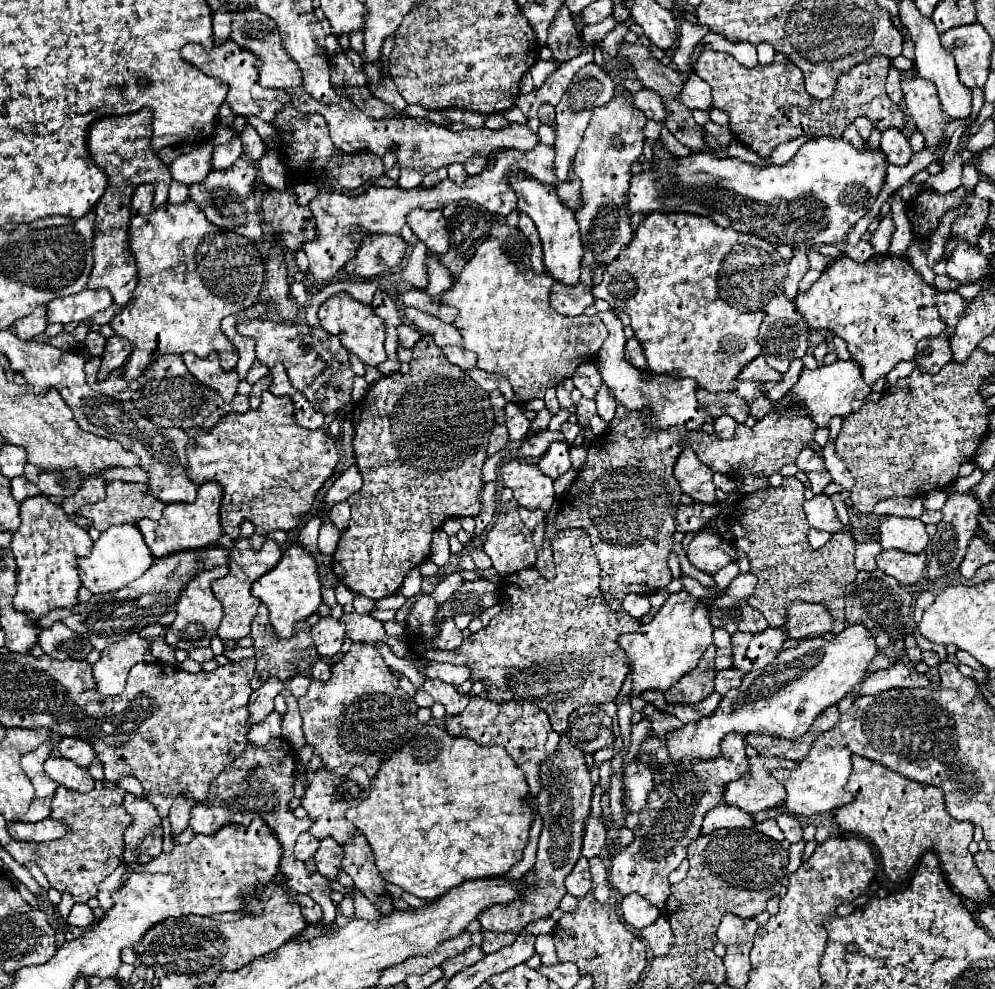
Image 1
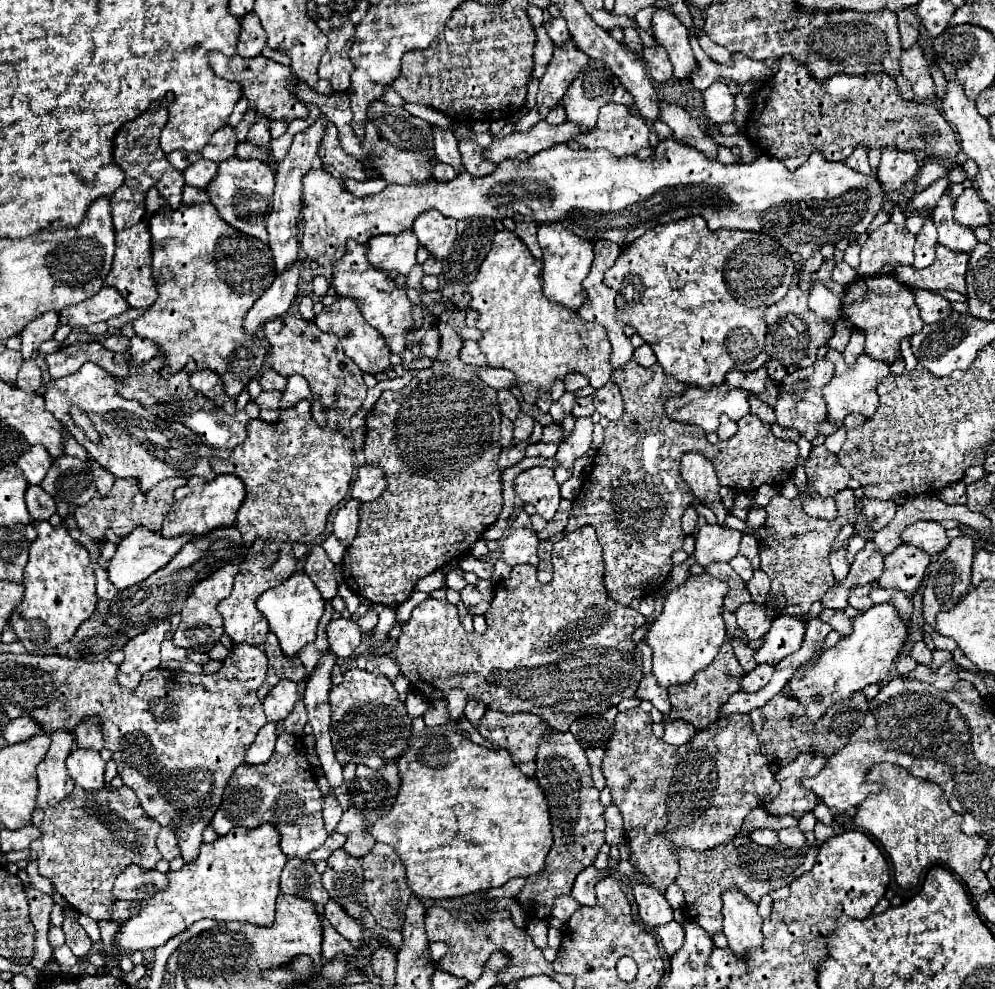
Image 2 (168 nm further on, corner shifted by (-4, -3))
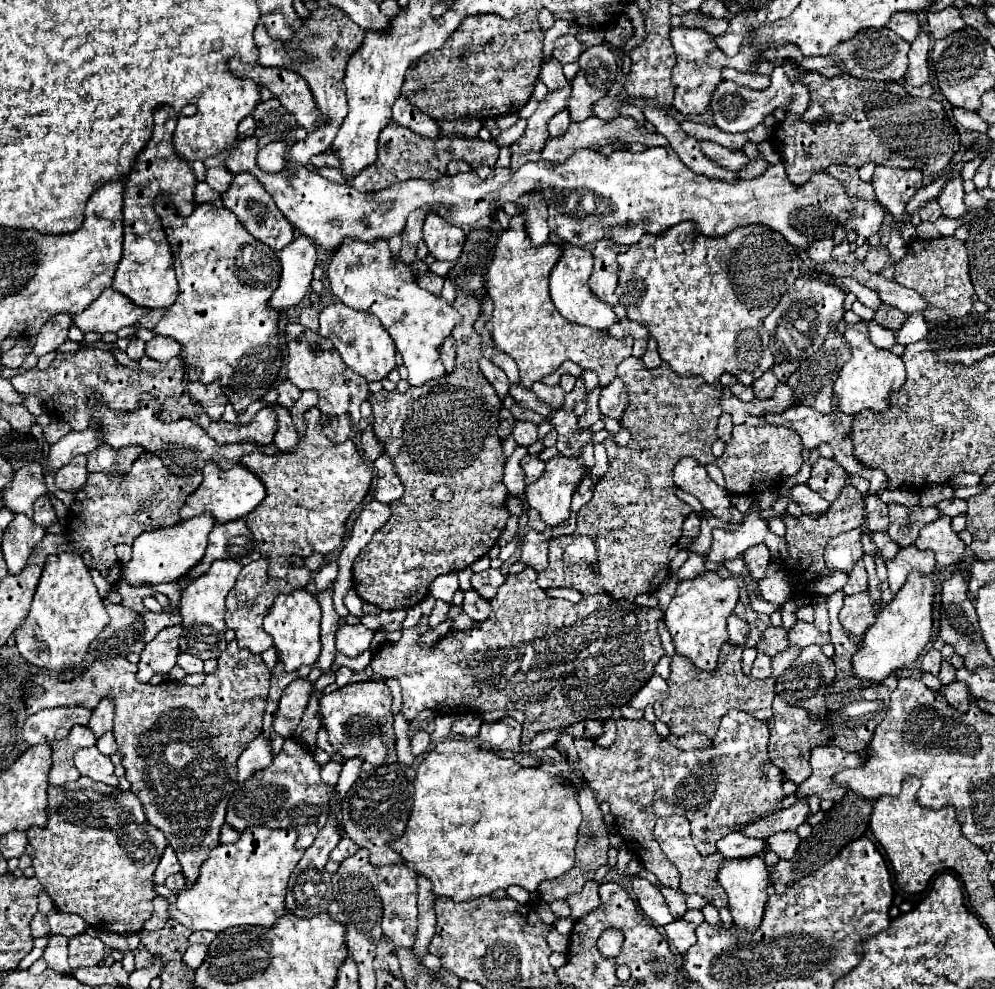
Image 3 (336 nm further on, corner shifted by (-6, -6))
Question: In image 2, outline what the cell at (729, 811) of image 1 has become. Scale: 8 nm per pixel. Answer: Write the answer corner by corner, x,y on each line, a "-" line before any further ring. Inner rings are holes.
758,807
758,809
754,809
746,819
744,819
744,825
742,825
742,831
744,833
750,833
750,831
756,831
756,829
762,829
762,827
766,827
766,829
772,829
772,831
778,831
780,827
790,827
790,825
796,825
798,823
798,819
794,819
794,817
776,817
776,815
772,815
772,813
768,813
768,811
764,811
762,807

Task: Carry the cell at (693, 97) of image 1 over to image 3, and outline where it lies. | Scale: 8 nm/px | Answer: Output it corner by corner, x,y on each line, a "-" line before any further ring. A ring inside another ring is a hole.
778,66
778,68
774,68
774,72
770,76
770,86
762,92
738,86
734,82
720,82
718,88
710,96
710,110
714,116
714,124
720,130
724,130
724,132
748,132
756,124
760,124
764,120
764,116
772,114
778,106
782,106
784,110
790,110
794,114
802,114
808,108
808,102
810,102
810,98
808,98
806,86
802,86
800,82
792,84
786,78
784,70

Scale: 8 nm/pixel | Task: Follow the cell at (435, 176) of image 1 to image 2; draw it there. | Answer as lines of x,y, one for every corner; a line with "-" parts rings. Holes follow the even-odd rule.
436,163
432,175
434,175
436,179
440,179
440,181
448,181
448,179
454,179
454,177
458,175
458,169
454,169
454,167
448,165
448,163

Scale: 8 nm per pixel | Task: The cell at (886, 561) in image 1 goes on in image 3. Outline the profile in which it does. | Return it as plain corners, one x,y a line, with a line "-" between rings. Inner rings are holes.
910,546
910,548
902,548
896,554
896,558
886,560
886,568
888,568
890,590
896,594
906,582
906,576
910,572
916,570
922,574
932,574
936,570
936,560
934,560
934,552
918,550
916,546

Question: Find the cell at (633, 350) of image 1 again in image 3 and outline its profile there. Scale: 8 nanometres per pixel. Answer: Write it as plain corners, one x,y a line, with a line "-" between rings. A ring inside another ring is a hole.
648,338
648,350
646,350
646,354
644,354
644,364
648,366
648,368
656,368
656,366
660,366
660,356
658,356
658,348
656,348
656,340
652,340
652,338

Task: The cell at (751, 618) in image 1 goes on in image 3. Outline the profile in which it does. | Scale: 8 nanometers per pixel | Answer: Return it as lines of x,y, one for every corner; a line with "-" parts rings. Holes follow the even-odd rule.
736,614
728,616
728,634
730,634
730,644
742,646
748,640
748,624
746,620
738,618

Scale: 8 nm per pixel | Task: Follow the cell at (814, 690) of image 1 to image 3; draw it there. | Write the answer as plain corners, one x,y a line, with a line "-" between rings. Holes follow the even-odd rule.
910,572
906,584
900,588
898,594
894,594
894,600
890,604
884,604
876,612
876,622
866,630
862,636
860,648
852,656
852,676
858,680
870,680
870,682
880,682
886,676
890,676
894,670
906,668
908,664
914,664
918,656
926,650
926,646
932,642
932,602
934,602
934,574
920,574
920,572

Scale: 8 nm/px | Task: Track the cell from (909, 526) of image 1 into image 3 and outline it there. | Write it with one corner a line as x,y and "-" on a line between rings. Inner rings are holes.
942,516
940,520
926,524
926,528
922,528
922,532
914,544
920,550
930,548
936,554
936,562
940,566
956,564
966,550
962,540
958,538
958,534
950,528
950,516

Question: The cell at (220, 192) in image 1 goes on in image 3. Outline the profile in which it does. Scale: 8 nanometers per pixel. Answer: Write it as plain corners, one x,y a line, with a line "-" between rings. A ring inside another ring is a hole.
252,172
234,174
230,188
226,192
222,192
220,196
222,196
222,204
236,214
236,218
242,222
242,226
256,240
264,242
272,250
282,250
286,244
290,244
294,240
290,222
282,216
282,212
278,212
278,206
274,204
274,200
270,200
270,194
266,192
266,188
262,188
262,184
258,184
258,178

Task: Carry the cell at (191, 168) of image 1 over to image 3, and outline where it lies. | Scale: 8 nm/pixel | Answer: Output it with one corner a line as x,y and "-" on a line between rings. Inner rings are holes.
210,168
206,172
206,184
216,192
224,192
230,186
232,172
228,168

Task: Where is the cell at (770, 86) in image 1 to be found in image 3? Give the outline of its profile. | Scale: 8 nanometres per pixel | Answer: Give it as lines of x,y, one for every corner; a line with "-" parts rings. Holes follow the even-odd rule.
810,70
800,72
800,76
786,72
786,76
790,76
790,80
802,80
802,84
810,88
810,108
806,108
802,116
788,112
772,136
772,146
784,156
786,174
792,184
804,184
812,174
826,170
830,164
850,164
860,168
866,162
876,162
900,168
918,168
926,174
938,174
950,164
952,156
960,148
958,132
952,128
952,122
942,104
932,98
922,100
910,96
902,88
902,82
872,82
854,76
824,78

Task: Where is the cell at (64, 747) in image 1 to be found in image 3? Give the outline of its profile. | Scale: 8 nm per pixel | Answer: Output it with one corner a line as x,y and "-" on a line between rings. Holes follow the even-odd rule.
102,700
102,702
92,710
88,728
94,732
96,738
100,738
100,736
104,736
106,732
112,730
112,718
114,718
114,706
112,706
112,702
110,702
110,700

